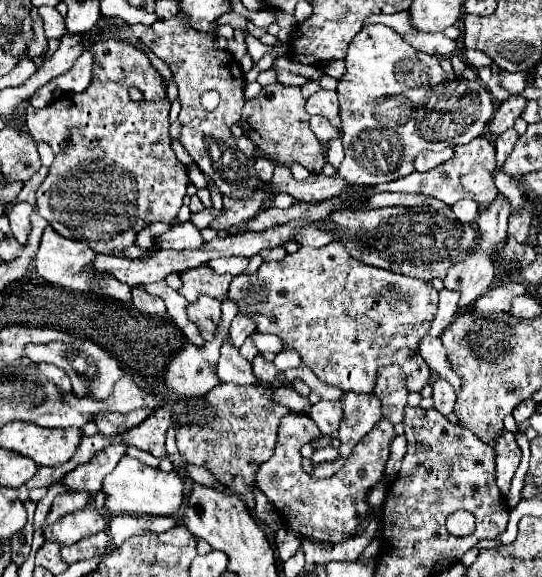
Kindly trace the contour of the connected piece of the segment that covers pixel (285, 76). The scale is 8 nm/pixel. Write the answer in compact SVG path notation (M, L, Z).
M272 66L271 69L278 73L277 81L281 84L285 84L285 86L302 86L308 81L305 77L291 73L287 70L281 70L274 66Z

